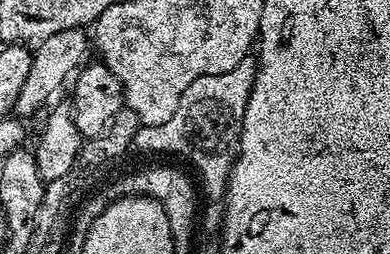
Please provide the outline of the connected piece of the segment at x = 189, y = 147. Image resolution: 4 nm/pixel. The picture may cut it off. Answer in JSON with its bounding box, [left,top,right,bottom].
[133,60,255,195]

